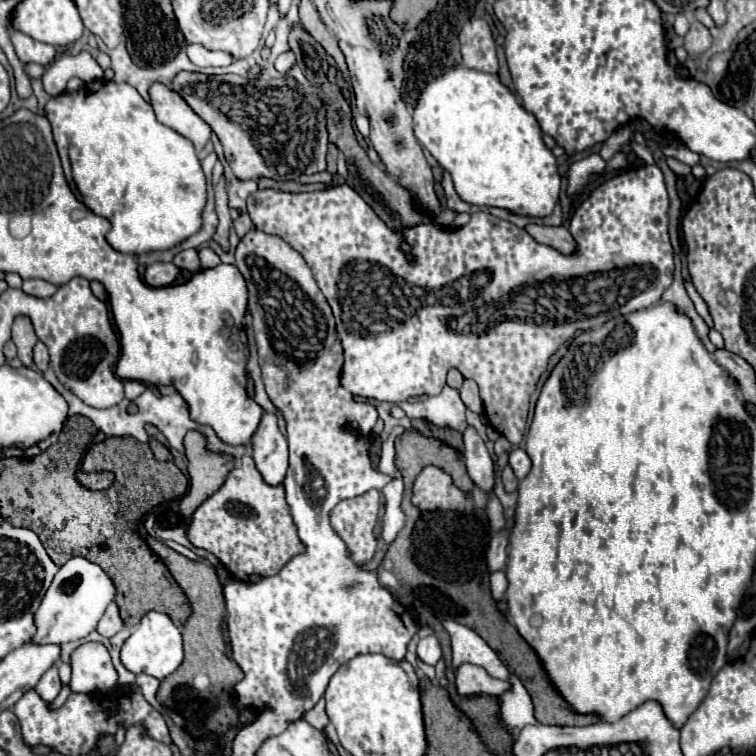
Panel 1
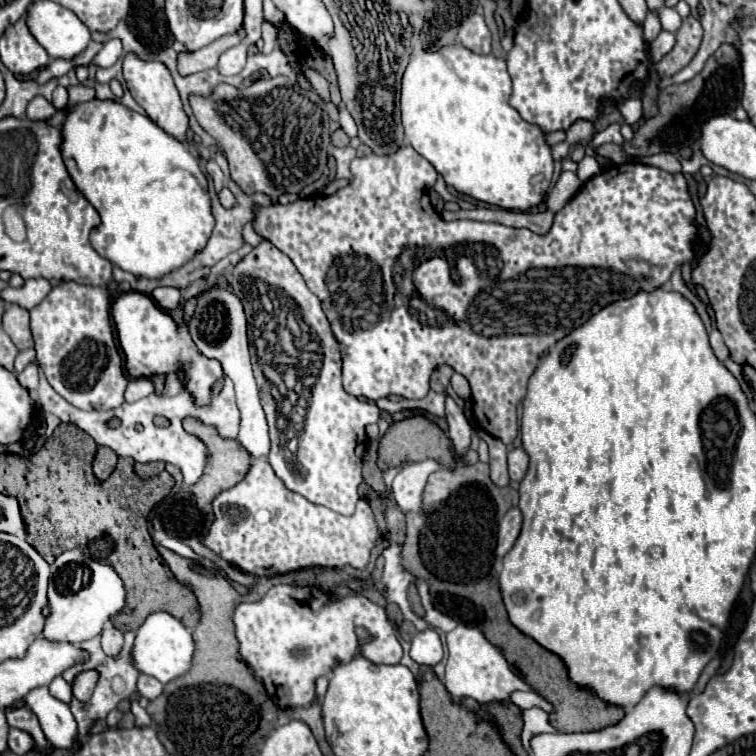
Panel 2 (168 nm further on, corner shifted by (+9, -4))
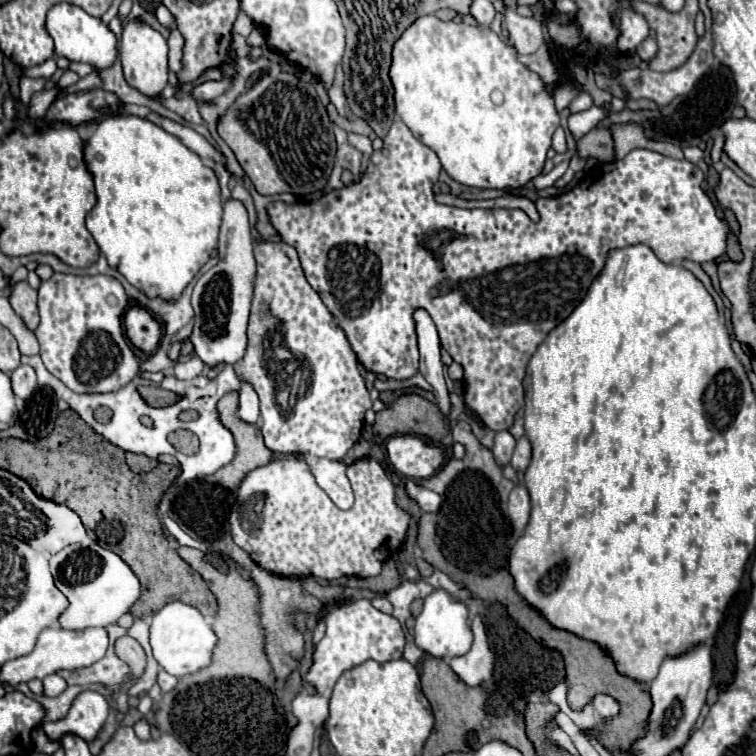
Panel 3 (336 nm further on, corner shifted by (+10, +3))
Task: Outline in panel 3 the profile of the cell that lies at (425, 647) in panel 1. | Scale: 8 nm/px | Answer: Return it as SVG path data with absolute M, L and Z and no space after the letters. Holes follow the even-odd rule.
M434 591L424 599L424 609L416 617L416 627L414 627L414 643L430 653L432 657L456 657L464 655L470 645L472 645L472 633L470 633L470 623L468 623L468 611L464 603L456 603L448 597L444 591Z

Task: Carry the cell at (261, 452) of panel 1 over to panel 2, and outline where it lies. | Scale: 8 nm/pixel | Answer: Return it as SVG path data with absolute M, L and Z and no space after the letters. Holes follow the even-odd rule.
M221 274L215 280L215 284L207 286L205 292L199 296L197 308L195 308L195 312L191 316L191 322L189 322L189 334L191 334L197 350L205 358L219 360L225 376L229 376L235 384L237 408L241 412L241 426L239 426L239 438L237 440L243 444L243 448L253 458L267 456L269 454L269 430L267 430L265 412L259 404L259 392L257 392L257 384L255 384L253 370L251 370L247 320L245 320L241 300L229 290L229 276Z

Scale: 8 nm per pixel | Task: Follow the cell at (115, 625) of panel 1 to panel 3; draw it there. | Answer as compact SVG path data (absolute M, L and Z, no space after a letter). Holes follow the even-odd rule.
M128 635L124 637L118 637L116 643L114 643L114 653L130 665L134 677L138 677L142 673L142 669L146 667L146 655L144 655L144 649L140 647L140 643Z

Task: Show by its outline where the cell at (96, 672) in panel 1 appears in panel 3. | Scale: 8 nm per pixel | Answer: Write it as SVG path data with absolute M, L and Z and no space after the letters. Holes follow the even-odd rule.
M82 691L64 719L58 723L44 723L42 729L50 739L60 739L66 733L74 733L84 741L92 741L108 717L108 701L98 691Z

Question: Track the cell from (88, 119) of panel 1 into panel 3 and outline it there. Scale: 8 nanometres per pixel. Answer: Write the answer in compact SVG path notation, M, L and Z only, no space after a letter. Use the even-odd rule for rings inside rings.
M108 115L84 145L86 169L94 177L98 203L86 215L86 227L96 239L108 265L118 269L148 297L178 299L196 271L208 261L218 243L222 197L214 171L202 163L176 135L138 115Z

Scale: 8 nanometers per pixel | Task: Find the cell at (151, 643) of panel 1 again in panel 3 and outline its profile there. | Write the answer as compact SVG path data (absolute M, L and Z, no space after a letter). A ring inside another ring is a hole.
M172 601L164 605L158 613L154 613L150 623L150 645L158 665L166 673L182 677L188 673L196 673L210 663L212 649L216 645L216 635L210 629L208 621L198 613L198 609L180 601Z

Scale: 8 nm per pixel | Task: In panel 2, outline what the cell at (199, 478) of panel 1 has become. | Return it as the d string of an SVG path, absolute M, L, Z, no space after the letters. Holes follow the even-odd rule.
M187 418L183 422L185 430L195 434L195 436L201 436L201 440L205 440L205 444L209 444L209 464L205 468L205 476L195 484L195 488L191 488L191 492L195 494L195 504L199 510L211 510L211 502L217 494L221 494L223 490L231 488L233 484L241 482L247 474L247 470L251 468L251 456L249 452L237 442L237 440L231 440L231 438L221 438L217 434L217 428L215 426L209 426L209 424L203 424L201 420L197 418Z

